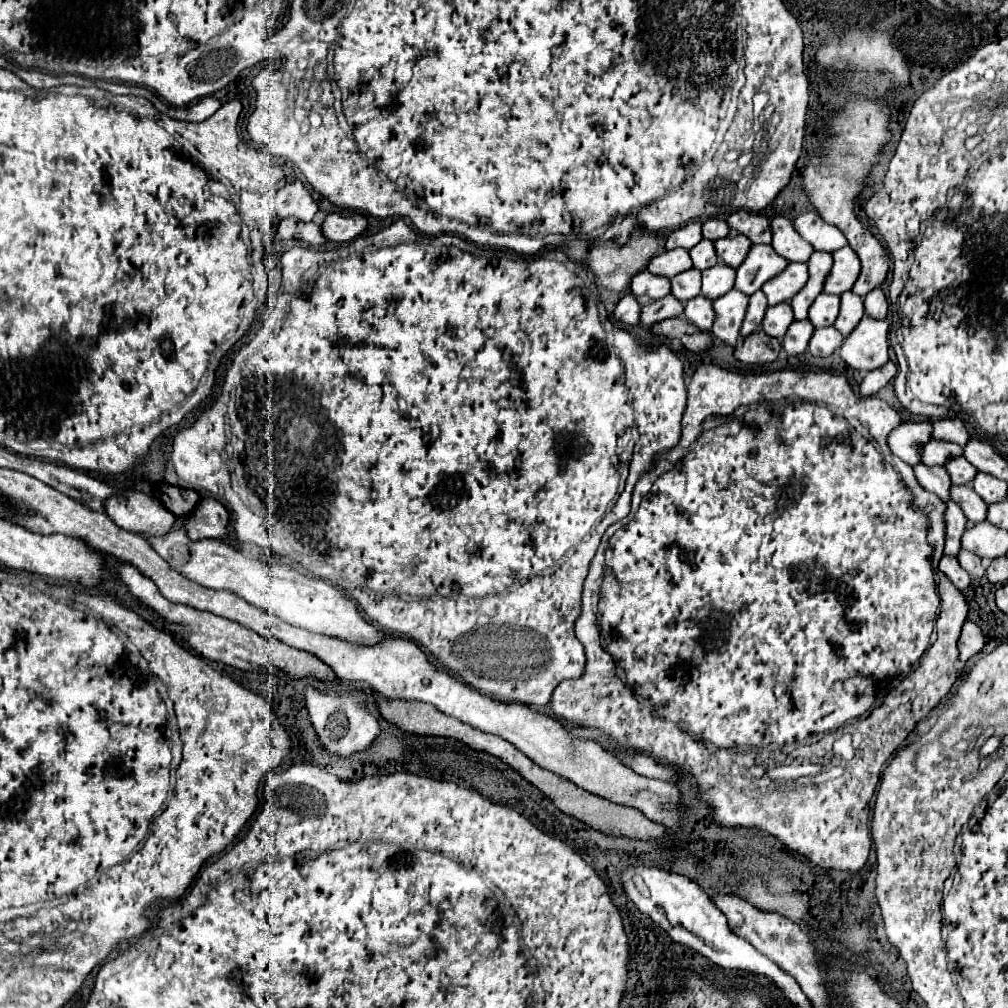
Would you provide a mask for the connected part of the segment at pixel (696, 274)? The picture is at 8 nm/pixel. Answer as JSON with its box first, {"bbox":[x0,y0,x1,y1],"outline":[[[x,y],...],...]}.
{"bbox":[671,268,701,304],"outline":[[[691,268],[671,280],[671,294],[683,304],[701,292],[701,272]]]}

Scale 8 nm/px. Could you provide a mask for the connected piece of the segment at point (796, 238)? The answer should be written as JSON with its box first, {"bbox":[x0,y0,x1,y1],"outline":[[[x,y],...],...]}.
{"bbox":[771,216,813,262],"outline":[[[777,216],[771,220],[771,232],[773,242],[771,246],[789,262],[807,262],[813,254],[813,246],[805,242],[797,230],[793,228],[793,222],[789,218]]]}

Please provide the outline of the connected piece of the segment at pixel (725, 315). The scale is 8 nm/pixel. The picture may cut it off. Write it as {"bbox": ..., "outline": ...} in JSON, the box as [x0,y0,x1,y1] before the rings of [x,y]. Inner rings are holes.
{"bbox":[711,290,749,346],"outline":[[[731,290],[713,302],[715,322],[711,332],[725,344],[735,346],[747,304],[749,304],[749,296],[743,296],[739,290]]]}

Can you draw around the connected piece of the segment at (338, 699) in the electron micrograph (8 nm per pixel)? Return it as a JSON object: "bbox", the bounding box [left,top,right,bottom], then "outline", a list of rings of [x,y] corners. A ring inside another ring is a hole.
{"bbox":[305,688,381,758],"outline":[[[307,688],[305,706],[307,706],[307,712],[309,712],[309,720],[311,720],[317,736],[319,736],[321,746],[327,752],[331,752],[333,756],[347,758],[355,752],[363,752],[373,744],[373,740],[381,732],[377,718],[365,708],[367,706],[367,694],[363,690],[321,694],[317,690]]]}

